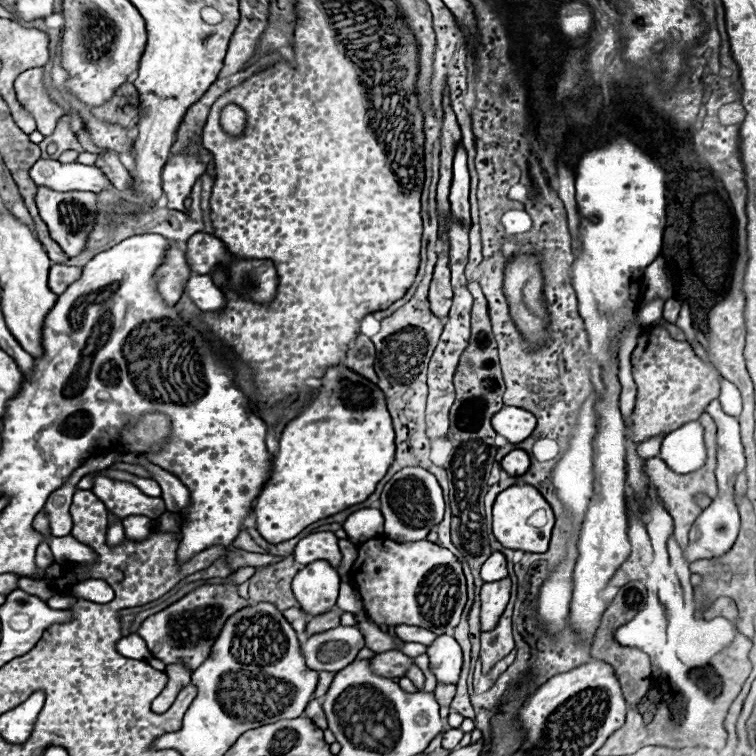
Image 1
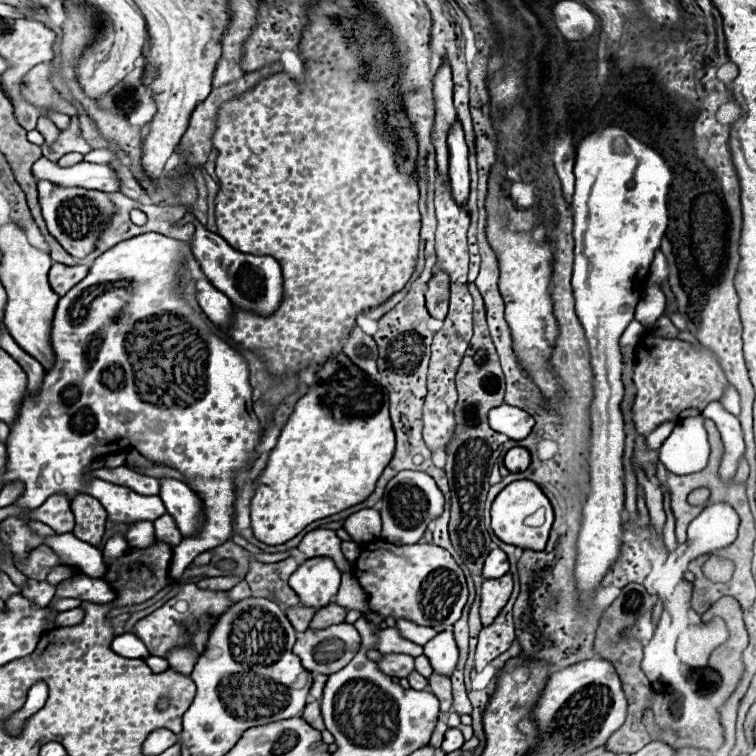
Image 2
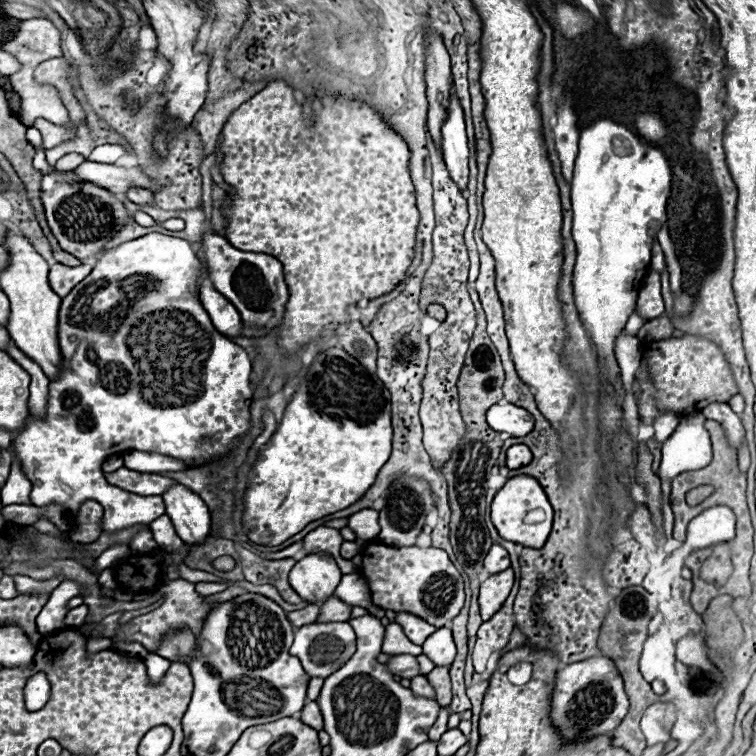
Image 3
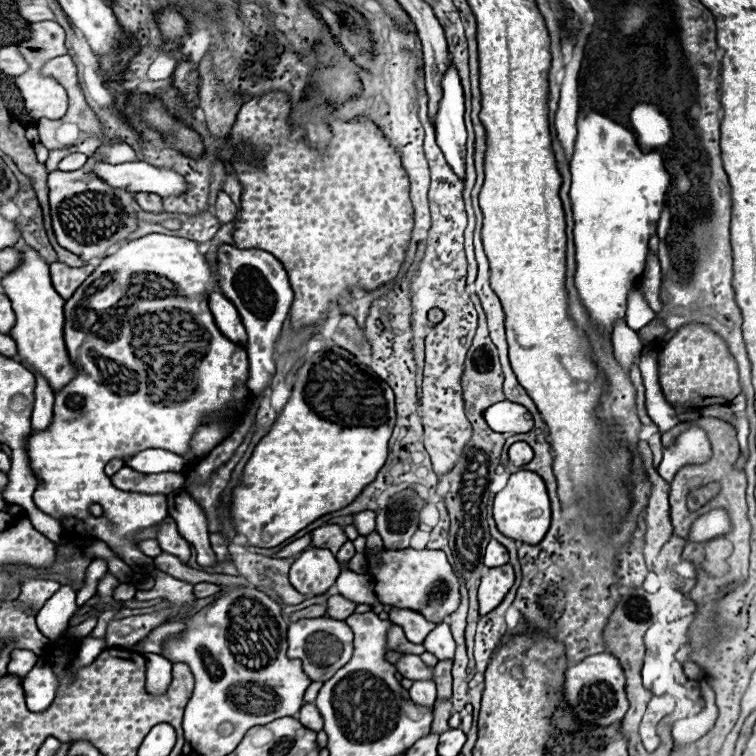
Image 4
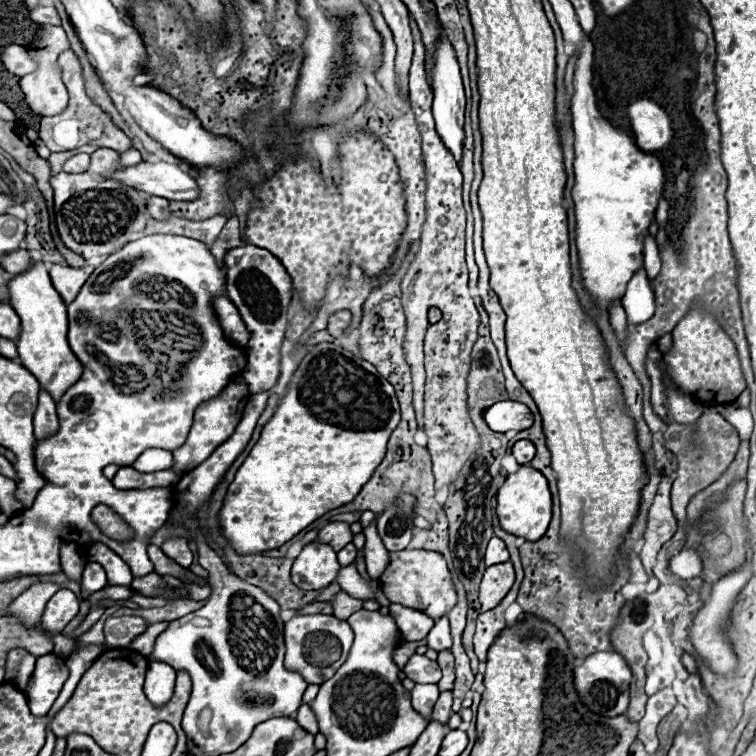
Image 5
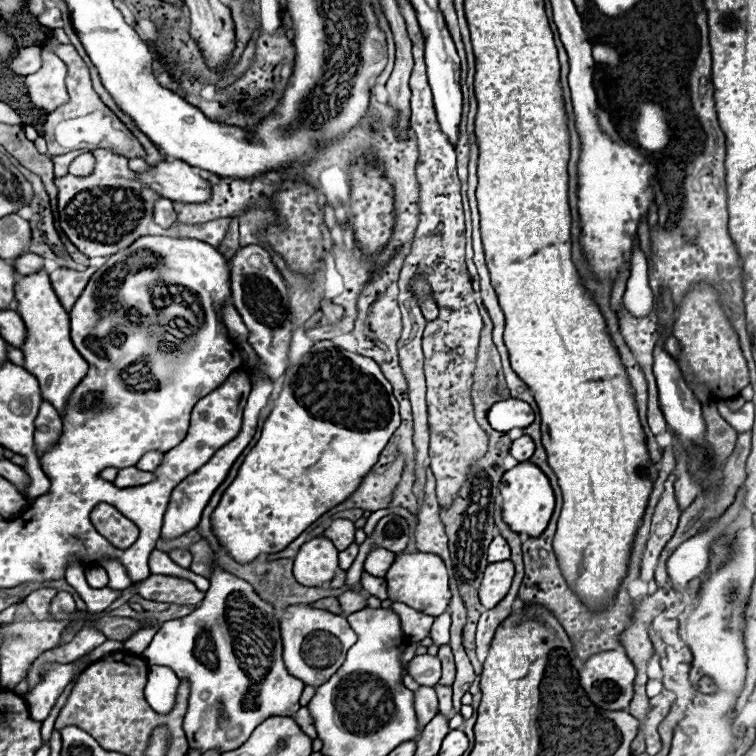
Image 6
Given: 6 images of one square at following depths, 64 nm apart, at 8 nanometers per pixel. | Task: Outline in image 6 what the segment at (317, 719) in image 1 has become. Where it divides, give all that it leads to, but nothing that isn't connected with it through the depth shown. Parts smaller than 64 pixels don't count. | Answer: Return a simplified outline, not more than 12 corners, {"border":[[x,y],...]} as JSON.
{"border":[[306,706],[296,714],[300,728],[314,740],[316,728]]}

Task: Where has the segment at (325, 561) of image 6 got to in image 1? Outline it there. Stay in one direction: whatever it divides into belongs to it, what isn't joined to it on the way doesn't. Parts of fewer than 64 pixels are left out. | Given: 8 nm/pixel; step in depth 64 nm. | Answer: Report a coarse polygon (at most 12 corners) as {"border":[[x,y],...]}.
{"border":[[324,560],[292,580],[300,608],[320,616],[336,606],[338,572]]}

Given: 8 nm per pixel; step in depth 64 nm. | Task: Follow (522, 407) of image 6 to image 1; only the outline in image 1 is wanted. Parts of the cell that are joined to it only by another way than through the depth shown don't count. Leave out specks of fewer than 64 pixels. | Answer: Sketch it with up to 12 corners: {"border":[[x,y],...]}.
{"border":[[504,406],[492,418],[510,444],[524,442],[536,428],[532,412]]}

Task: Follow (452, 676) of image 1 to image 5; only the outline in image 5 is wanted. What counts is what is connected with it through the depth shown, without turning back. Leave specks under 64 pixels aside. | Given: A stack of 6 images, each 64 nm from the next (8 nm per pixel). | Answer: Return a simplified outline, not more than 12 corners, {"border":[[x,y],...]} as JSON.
{"border":[[442,616],[426,636],[426,646],[444,652],[452,648],[450,624]]}

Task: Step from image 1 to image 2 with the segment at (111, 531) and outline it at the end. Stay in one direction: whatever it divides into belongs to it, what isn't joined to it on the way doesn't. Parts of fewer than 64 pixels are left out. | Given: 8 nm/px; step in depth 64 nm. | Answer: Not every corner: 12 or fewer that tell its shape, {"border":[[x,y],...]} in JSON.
{"border":[[122,534],[110,536],[104,544],[104,562],[122,556],[128,542]]}

